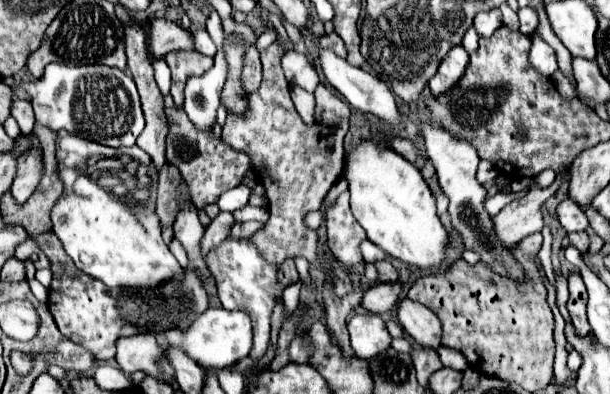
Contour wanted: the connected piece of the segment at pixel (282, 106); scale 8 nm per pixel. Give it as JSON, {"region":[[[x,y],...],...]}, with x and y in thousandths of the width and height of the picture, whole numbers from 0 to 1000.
{"region":[[[448,107],[431,137],[431,208],[425,228],[405,239],[408,289],[402,299],[372,294],[366,315],[362,350],[379,365],[385,381],[398,381],[411,396],[415,426],[434,472],[441,503],[441,563],[434,579],[418,589],[411,604],[425,624],[428,645],[448,665],[464,670],[467,655],[497,650],[507,670],[520,665],[520,584],[500,574],[500,548],[513,533],[523,533],[539,477],[556,457],[562,437],[562,345],[569,335],[569,310],[559,320],[500,320],[487,289],[474,208],[461,178],[461,142],[467,127],[457,107]]]}

